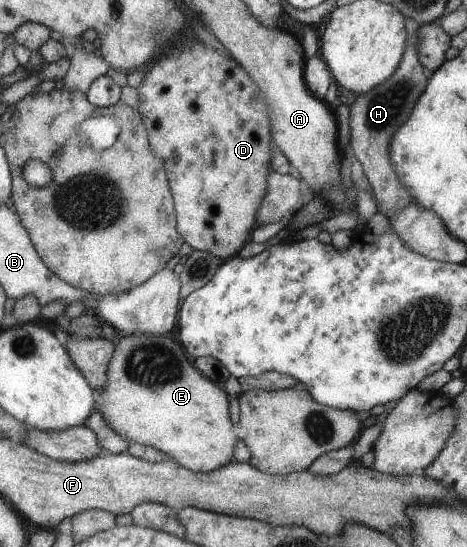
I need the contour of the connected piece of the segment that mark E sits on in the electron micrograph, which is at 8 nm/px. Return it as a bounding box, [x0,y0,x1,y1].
[97,333,238,473]

